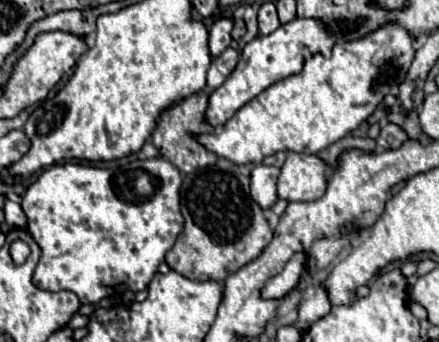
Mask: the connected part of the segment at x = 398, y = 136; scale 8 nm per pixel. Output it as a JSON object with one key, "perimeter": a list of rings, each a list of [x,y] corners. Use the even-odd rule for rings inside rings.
{"perimeter":[[[387,124],[385,128],[381,128],[381,134],[377,138],[377,146],[383,150],[397,150],[405,140],[407,140],[407,134],[399,126]]]}

